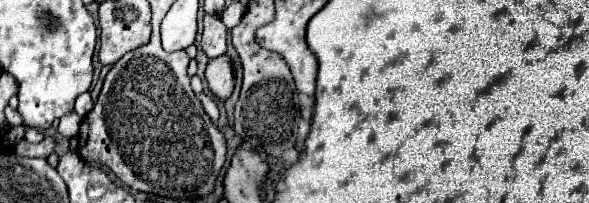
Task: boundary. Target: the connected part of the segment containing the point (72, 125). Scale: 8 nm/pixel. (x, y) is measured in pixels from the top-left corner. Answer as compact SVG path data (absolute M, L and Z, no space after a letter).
M73 110L69 115L65 115L60 119L58 132L66 137L71 138L78 134L82 119Z

